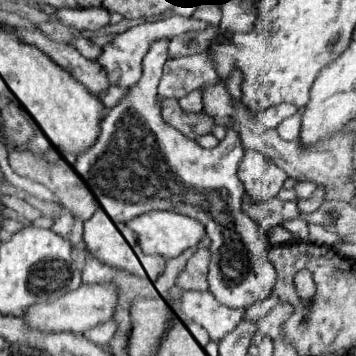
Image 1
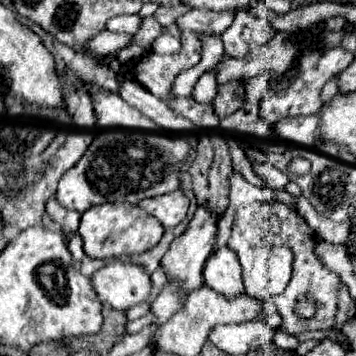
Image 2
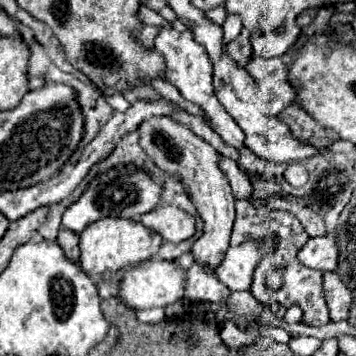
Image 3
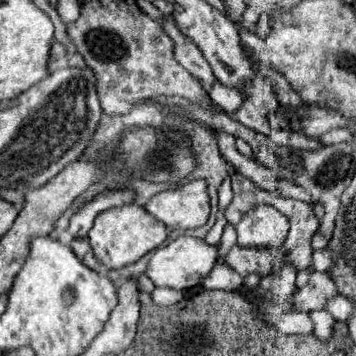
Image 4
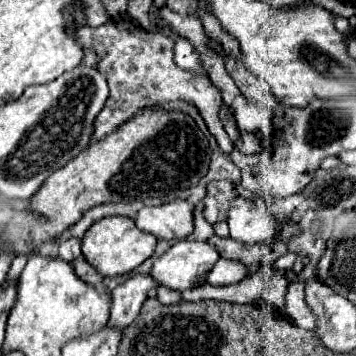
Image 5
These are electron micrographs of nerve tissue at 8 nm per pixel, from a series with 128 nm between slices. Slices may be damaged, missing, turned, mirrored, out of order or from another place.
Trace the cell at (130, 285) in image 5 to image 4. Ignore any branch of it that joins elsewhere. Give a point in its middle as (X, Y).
(120, 331)

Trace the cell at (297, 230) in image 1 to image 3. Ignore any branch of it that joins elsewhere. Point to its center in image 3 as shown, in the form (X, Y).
(188, 69)

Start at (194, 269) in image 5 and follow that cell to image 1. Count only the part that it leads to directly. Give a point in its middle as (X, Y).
(90, 307)

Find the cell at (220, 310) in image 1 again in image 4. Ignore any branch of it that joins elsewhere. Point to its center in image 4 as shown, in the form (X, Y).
(262, 226)

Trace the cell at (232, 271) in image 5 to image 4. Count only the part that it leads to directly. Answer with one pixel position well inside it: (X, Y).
(223, 276)

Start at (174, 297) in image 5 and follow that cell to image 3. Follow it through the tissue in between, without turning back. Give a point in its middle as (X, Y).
(154, 315)

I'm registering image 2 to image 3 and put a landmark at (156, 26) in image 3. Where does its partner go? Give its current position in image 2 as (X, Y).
(157, 35)

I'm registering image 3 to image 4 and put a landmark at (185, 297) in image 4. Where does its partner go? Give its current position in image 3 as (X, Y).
(178, 308)

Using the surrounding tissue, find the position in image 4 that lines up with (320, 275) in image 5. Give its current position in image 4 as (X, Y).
(329, 256)

